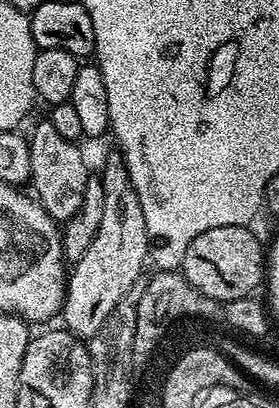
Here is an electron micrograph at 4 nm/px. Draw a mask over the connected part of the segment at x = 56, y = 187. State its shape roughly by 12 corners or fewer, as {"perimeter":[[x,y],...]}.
{"perimeter":[[51,118],[27,136],[37,203],[67,221],[90,170]]}

